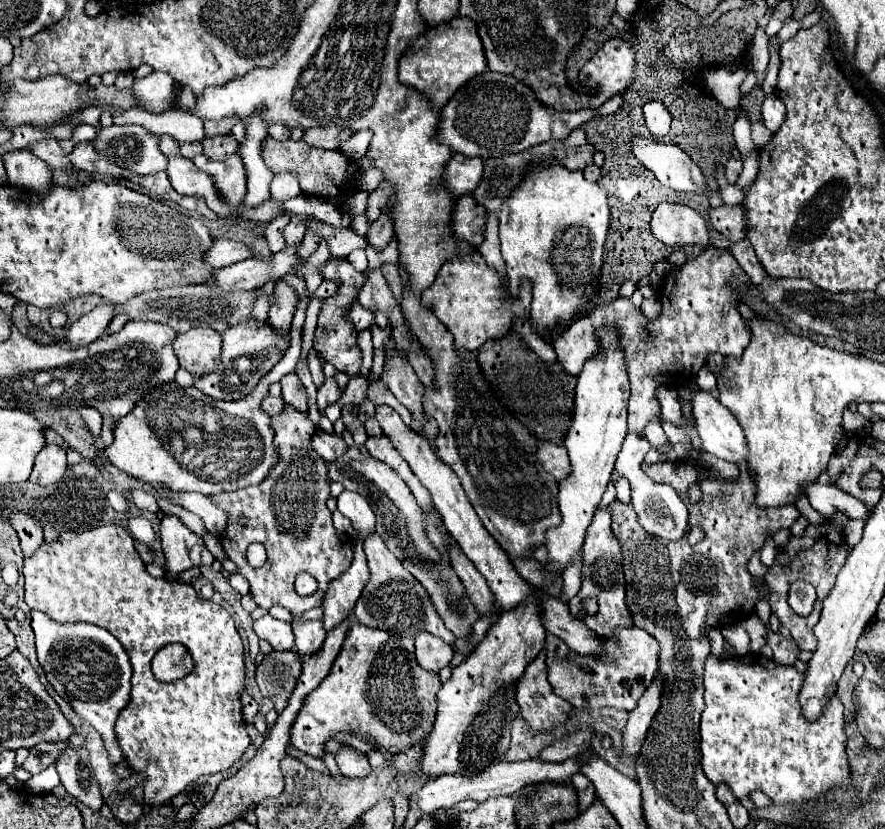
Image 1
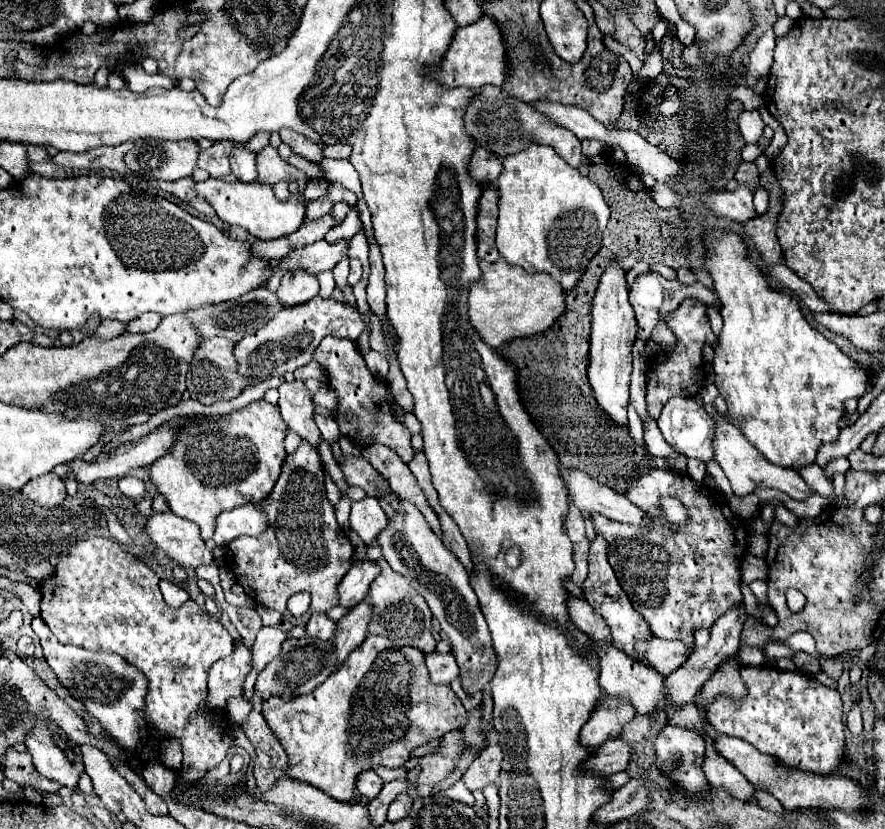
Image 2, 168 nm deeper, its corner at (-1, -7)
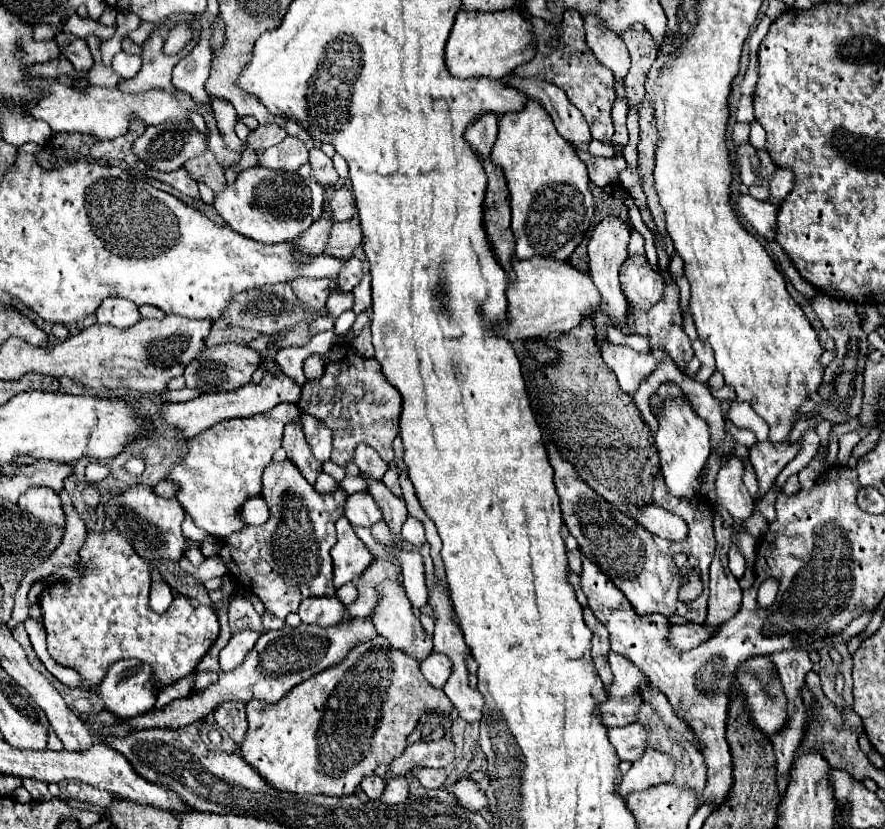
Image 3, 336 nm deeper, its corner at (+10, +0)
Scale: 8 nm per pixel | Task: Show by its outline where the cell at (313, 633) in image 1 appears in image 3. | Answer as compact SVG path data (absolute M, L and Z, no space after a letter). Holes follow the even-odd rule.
M308 597L300 603L298 615L308 625L336 625L344 619L344 605L336 597Z

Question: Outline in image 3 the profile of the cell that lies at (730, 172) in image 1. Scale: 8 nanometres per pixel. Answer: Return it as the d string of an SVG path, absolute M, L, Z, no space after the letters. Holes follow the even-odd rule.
M744 143L736 149L736 163L738 163L738 173L740 173L740 181L750 187L750 185L756 185L758 179L758 167L760 167L760 161L756 157L756 149L750 145L750 143Z

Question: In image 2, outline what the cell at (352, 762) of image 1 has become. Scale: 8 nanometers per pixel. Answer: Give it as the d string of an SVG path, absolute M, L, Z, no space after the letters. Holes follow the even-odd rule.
M373 770L363 772L363 774L359 776L359 780L357 780L357 790L359 790L359 794L365 796L367 800L373 800L373 798L381 792L381 788L383 788L383 780L381 780Z

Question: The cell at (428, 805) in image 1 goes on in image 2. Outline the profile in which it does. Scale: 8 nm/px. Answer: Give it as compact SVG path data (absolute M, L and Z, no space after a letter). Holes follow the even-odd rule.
M623 738L607 740L585 762L585 768L591 770L591 772L599 770L599 774L603 774L603 776L611 776L615 772L623 772L629 766L631 754L633 754L633 750L631 750L631 746Z

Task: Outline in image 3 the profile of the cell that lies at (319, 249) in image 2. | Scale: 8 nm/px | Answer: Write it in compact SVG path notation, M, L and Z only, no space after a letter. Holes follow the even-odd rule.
M358 219L334 223L330 229L330 237L328 237L324 255L336 257L336 259L348 259L354 247L358 247L360 243L362 243L362 231L360 231Z

